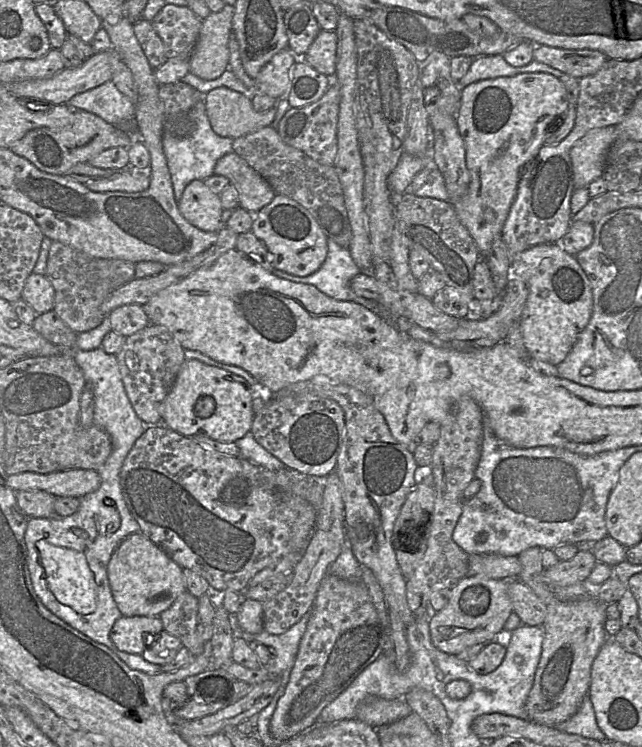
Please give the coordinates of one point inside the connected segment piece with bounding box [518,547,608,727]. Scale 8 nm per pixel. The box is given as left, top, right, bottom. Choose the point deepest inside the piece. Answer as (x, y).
(575, 631)

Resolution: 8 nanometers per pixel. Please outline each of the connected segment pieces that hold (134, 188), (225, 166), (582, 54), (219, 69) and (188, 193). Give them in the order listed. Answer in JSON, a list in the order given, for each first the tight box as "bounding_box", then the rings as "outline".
[{"bounding_box":[84,166,151,193],"outline":[[[129,166],[120,173],[97,179],[84,185],[94,192],[127,192],[137,193],[146,190],[150,185],[151,171],[149,167],[145,169],[139,169]]]},{"bounding_box":[214,152,276,213],"outline":[[[234,152],[217,161],[214,175],[224,176],[230,181],[238,192],[239,207],[249,213],[257,213],[276,195],[269,183]]]},{"bounding_box":[533,46,607,79],"outline":[[[534,46],[533,59],[552,68],[581,79],[595,74],[605,63],[607,57],[590,49],[562,49],[552,46]]]},{"bounding_box":[189,4,234,80],"outline":[[[226,4],[222,10],[211,12],[202,21],[198,41],[189,57],[191,74],[203,80],[214,80],[228,69],[233,15],[234,6]]]},{"bounding_box":[177,180,223,232],"outline":[[[202,180],[190,182],[177,205],[181,215],[200,230],[218,232],[223,227],[220,194],[214,193]]]}]

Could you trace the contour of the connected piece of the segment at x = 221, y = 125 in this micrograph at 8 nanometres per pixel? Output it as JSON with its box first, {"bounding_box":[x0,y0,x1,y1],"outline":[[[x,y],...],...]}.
{"bounding_box":[205,87,276,139],"outline":[[[227,87],[207,93],[205,105],[213,131],[221,137],[232,139],[270,126],[276,116],[275,108],[257,112],[251,99]]]}

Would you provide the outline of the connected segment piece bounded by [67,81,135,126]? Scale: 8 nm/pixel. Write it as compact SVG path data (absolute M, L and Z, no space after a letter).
M111 81L77 94L67 103L72 109L90 112L114 126L135 119L135 105Z

